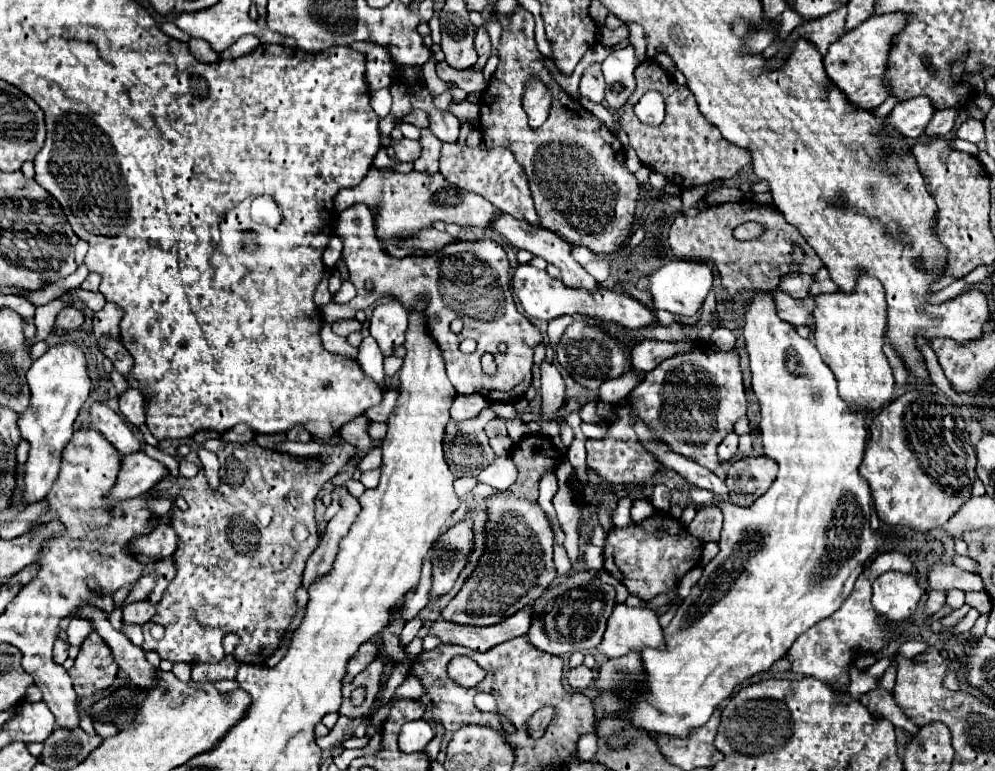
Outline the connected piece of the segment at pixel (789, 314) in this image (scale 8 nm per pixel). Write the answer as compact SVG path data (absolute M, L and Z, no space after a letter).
M775 292L773 294L775 300L775 308L777 314L783 322L789 322L791 326L801 326L807 320L807 314L813 312L813 298L805 298L805 300L793 300L789 294L785 292Z

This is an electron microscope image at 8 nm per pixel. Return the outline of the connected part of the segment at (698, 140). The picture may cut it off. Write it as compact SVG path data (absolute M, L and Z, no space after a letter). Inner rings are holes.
M645 60L635 70L635 90L629 96L627 104L623 106L623 130L629 136L629 144L635 148L639 160L655 170L667 176L671 184L677 184L681 188L691 188L705 184L707 180L725 180L733 178L743 166L751 162L751 154L743 148L737 148L725 140L719 129L711 122L705 120L705 116L699 112L699 106L695 104L695 98L691 96L687 86L681 86L669 76L655 60ZM647 90L657 90L663 94L667 104L667 116L665 122L659 128L651 128L639 122L633 114L633 106L645 94Z

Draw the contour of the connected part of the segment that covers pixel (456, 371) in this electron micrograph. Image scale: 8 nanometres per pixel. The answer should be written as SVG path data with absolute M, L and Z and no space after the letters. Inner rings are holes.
M353 204L339 214L335 230L343 240L343 256L351 282L357 288L357 296L347 304L329 302L323 308L323 318L329 324L341 318L355 318L357 310L365 310L385 296L393 296L409 312L417 306L419 300L425 300L427 306L423 310L423 318L427 320L427 330L437 342L445 358L447 376L459 394L483 392L483 396L495 402L515 402L525 396L527 388L531 386L533 350L543 342L543 336L539 328L535 328L523 314L519 314L511 298L509 260L503 246L493 242L491 248L477 246L477 250L465 250L465 246L457 242L423 256L391 258L381 250L379 240L373 234L373 226L373 214L365 204ZM365 280L373 280L373 292L365 290ZM455 318L463 322L461 334L453 334L449 330L449 322ZM465 338L477 340L477 352L463 354L459 350L459 344ZM499 342L509 346L507 354L499 354ZM487 352L499 360L495 378L485 376L481 368L481 356Z

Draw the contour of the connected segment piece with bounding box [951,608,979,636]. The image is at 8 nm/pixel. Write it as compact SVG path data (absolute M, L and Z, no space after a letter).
M971 608L959 622L957 622L957 626L951 630L951 634L953 636L959 636L959 634L967 634L971 628L973 628L973 624L975 624L975 620L979 618L979 612L975 610L975 608Z

